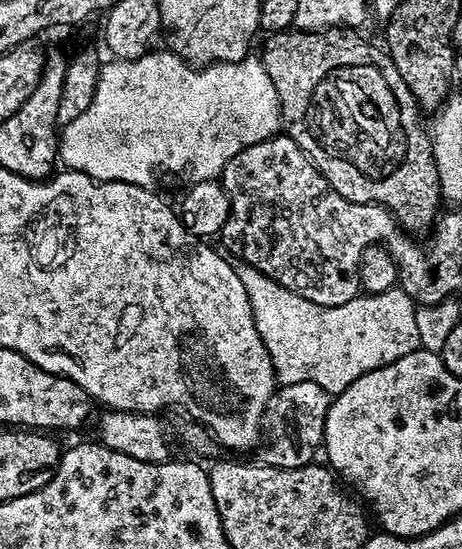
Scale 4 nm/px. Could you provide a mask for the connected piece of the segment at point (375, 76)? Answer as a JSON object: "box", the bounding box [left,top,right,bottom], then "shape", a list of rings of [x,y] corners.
{"box":[262,27,442,233],"shape":[[[323,27],[321,31],[301,31],[299,29],[277,31],[265,38],[268,40],[264,43],[262,62],[266,73],[270,73],[272,94],[280,108],[283,134],[290,136],[308,154],[309,161],[320,170],[322,177],[326,177],[326,181],[333,189],[342,193],[342,197],[346,197],[346,201],[377,203],[387,207],[392,212],[396,222],[405,231],[420,233],[416,231],[425,230],[424,232],[427,232],[438,218],[442,196],[440,194],[440,182],[438,181],[438,165],[432,152],[432,141],[425,124],[424,127],[420,124],[421,108],[418,106],[416,98],[410,93],[406,81],[402,81],[402,73],[398,73],[398,69],[394,65],[394,61],[388,56],[387,50],[383,46],[375,47],[374,44],[367,43],[360,34],[359,30],[351,27]]]}

